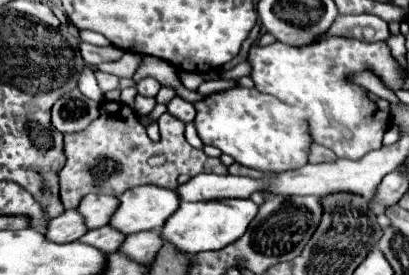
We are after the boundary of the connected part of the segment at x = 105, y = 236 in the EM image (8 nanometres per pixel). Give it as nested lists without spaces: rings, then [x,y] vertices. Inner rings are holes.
[[[102,226],[96,230],[90,230],[86,236],[82,236],[82,242],[96,246],[102,252],[118,252],[118,248],[124,244],[126,234],[122,234],[120,230],[112,228],[112,226]]]

